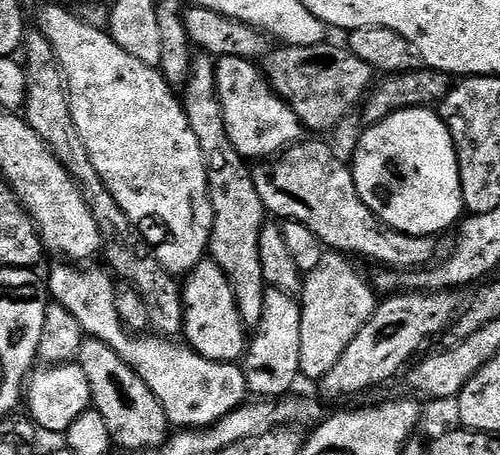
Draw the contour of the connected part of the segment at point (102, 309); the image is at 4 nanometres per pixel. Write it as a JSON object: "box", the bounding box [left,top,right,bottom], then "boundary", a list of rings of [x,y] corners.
{"box":[45,264,248,430],"boundary":[[[61,264],[52,267],[51,278],[48,276],[45,281],[50,300],[65,307],[65,311],[73,311],[77,323],[81,323],[90,340],[113,347],[113,351],[125,359],[127,366],[147,384],[149,391],[157,395],[168,422],[176,430],[206,429],[248,400],[247,380],[238,364],[210,361],[186,344],[175,345],[179,343],[165,337],[130,333],[121,323],[121,315],[117,315],[116,282],[106,268],[87,269],[91,267]]]}

